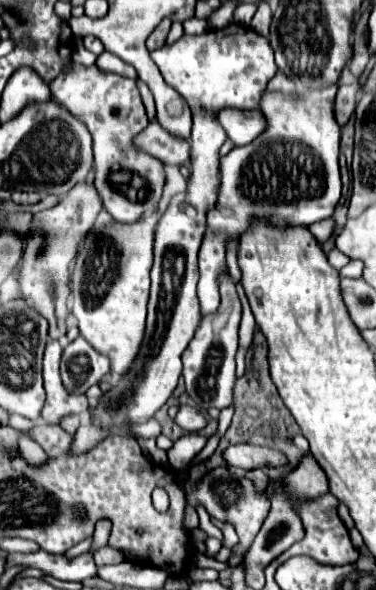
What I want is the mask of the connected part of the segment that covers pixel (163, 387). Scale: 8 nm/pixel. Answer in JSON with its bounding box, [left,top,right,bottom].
[93,22,277,426]

